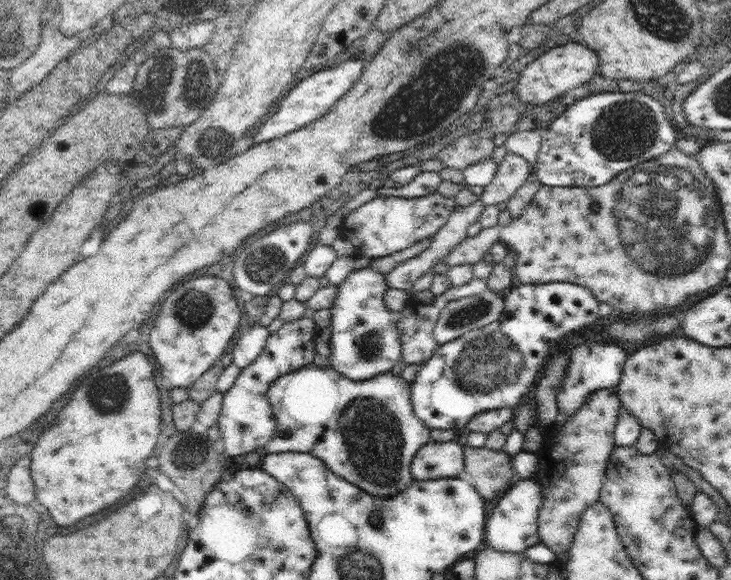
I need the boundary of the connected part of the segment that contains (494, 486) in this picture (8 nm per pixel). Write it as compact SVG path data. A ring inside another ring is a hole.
M464 444L464 475L477 488L484 500L504 493L512 482L511 456L504 450L481 447L476 450Z

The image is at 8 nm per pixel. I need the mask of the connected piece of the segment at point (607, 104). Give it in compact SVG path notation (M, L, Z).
M600 92L576 100L566 110L558 110L548 125L537 154L535 175L542 185L559 187L597 187L608 184L616 175L628 168L654 159L672 149L677 138L674 126L666 120L664 108L658 100L644 92Z

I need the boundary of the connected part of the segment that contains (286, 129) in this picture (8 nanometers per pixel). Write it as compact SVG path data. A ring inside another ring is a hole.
M352 58L347 61L338 62L336 65L319 70L318 72L293 83L291 88L286 92L284 97L276 108L272 111L272 117L260 123L260 127L252 137L252 144L260 144L266 140L272 140L278 137L286 136L295 130L319 120L320 116L324 116L336 102L348 93L348 90L356 84L356 81L362 76L366 58Z

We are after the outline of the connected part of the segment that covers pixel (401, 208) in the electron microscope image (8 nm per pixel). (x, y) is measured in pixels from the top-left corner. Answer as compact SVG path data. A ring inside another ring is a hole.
M438 191L420 197L404 198L398 196L376 196L358 206L343 219L344 236L352 241L358 255L372 260L392 255L394 252L414 246L426 238L432 238L458 206L452 197Z

